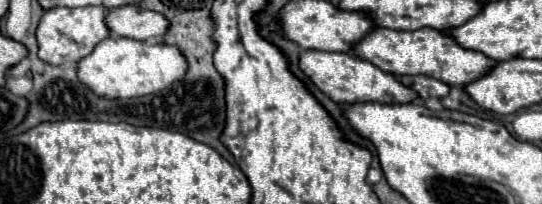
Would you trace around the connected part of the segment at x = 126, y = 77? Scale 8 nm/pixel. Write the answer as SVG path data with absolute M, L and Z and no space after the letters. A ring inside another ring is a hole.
M109 36L99 42L93 52L77 62L77 78L85 84L93 94L109 100L117 98L139 98L145 94L153 94L181 80L187 72L185 56L169 44L149 44L137 42L131 38Z

